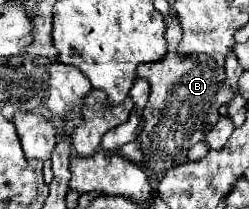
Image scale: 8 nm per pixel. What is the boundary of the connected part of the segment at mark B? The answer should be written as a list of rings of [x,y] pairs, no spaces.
[[[172,20],[168,24],[166,38],[168,54],[162,60],[154,64],[142,64],[136,70],[136,78],[144,78],[150,82],[150,98],[142,114],[144,128],[136,136],[136,144],[144,154],[142,164],[152,176],[164,174],[168,166],[188,162],[190,146],[206,138],[206,134],[220,118],[218,108],[232,98],[232,90],[224,84],[224,68],[216,66],[212,58],[190,58],[178,54],[178,42],[182,38],[182,32],[178,30],[178,20]]]

